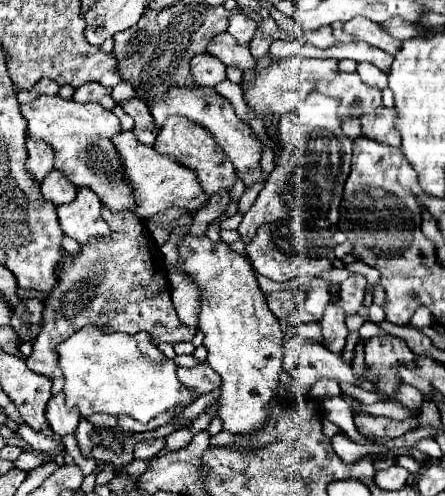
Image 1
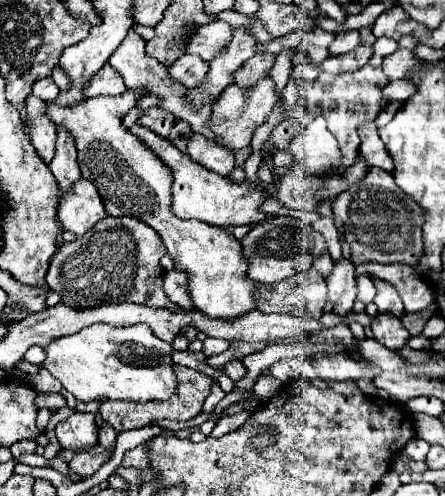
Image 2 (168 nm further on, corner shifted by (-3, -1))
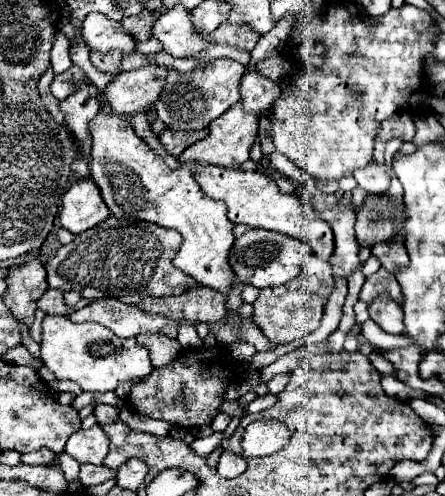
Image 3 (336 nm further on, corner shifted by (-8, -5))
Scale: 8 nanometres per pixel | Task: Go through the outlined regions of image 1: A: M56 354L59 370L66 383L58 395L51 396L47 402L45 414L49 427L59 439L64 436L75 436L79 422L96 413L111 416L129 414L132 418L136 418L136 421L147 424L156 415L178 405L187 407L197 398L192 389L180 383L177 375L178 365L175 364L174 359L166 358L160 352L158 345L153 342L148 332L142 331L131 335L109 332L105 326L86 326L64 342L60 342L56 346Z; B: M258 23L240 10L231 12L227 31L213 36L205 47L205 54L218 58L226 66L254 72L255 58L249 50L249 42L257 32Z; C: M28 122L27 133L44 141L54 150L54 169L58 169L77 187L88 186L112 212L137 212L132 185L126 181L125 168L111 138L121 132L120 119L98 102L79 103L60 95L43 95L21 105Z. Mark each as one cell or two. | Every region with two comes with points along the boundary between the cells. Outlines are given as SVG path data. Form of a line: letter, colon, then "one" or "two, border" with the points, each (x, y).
A: two, border (61, 392), (63, 393), (65, 403), (74, 408), (83, 418)
B: two, border (227, 30), (239, 44), (248, 45)
C: one

